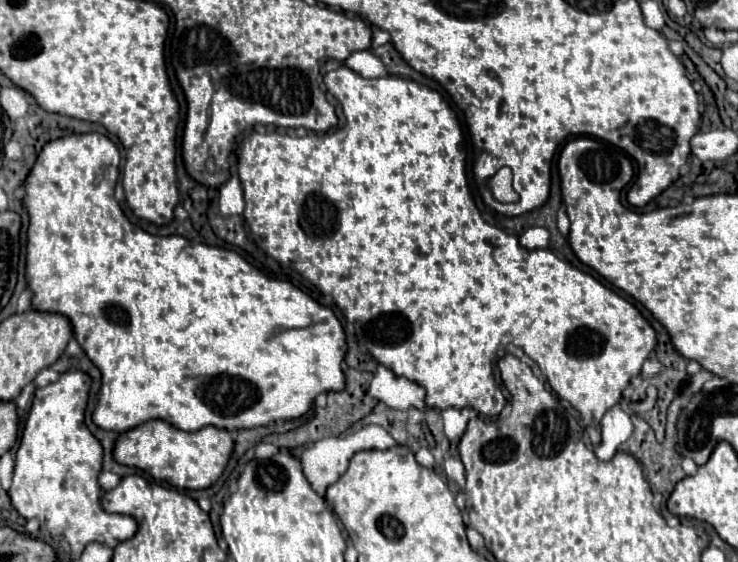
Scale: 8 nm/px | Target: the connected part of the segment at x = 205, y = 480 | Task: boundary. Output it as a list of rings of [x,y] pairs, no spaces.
[[[148,421],[128,433],[122,433],[116,447],[114,459],[122,465],[138,467],[150,473],[154,479],[166,481],[176,489],[206,489],[218,481],[224,473],[234,451],[234,437],[226,429],[202,427],[200,431],[186,433],[174,429],[166,421]]]

